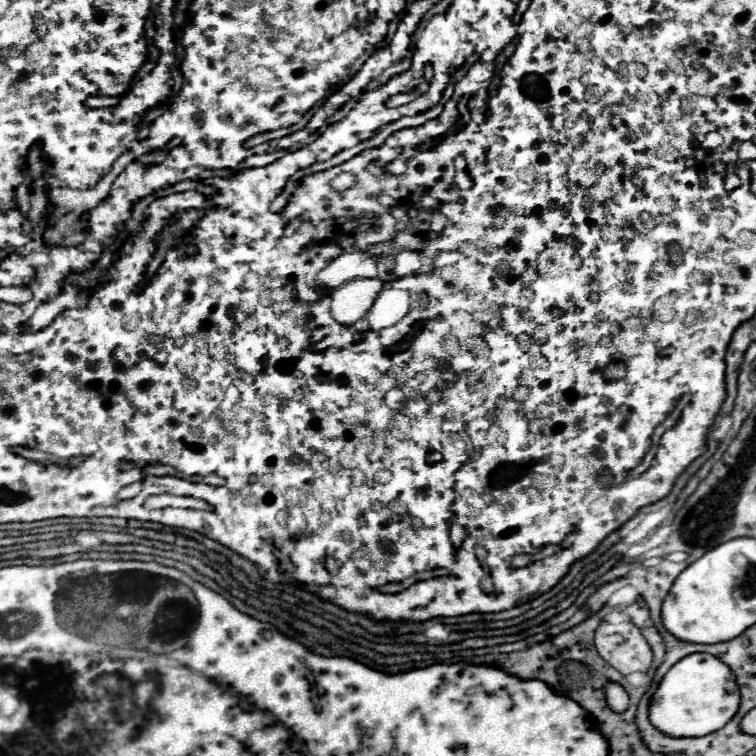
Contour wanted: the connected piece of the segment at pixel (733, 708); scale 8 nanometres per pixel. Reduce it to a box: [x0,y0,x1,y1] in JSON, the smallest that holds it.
[649,653,739,737]

